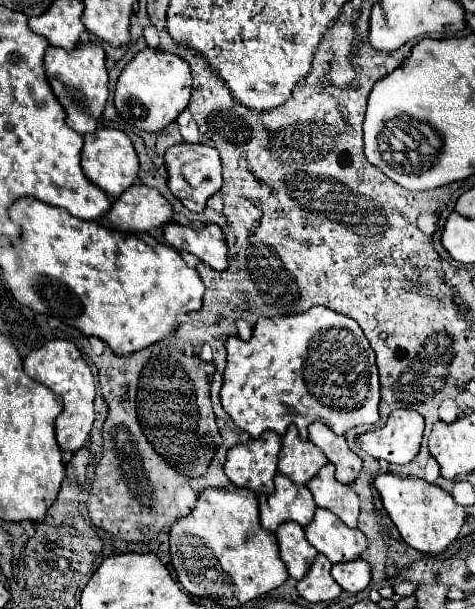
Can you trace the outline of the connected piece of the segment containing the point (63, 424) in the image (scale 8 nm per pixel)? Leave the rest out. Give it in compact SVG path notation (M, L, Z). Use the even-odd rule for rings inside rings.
M50 340L24 358L24 370L30 378L44 384L64 400L64 410L56 418L56 438L60 448L68 452L76 452L78 448L82 448L94 422L94 378L90 366L82 358L82 352L70 340Z

